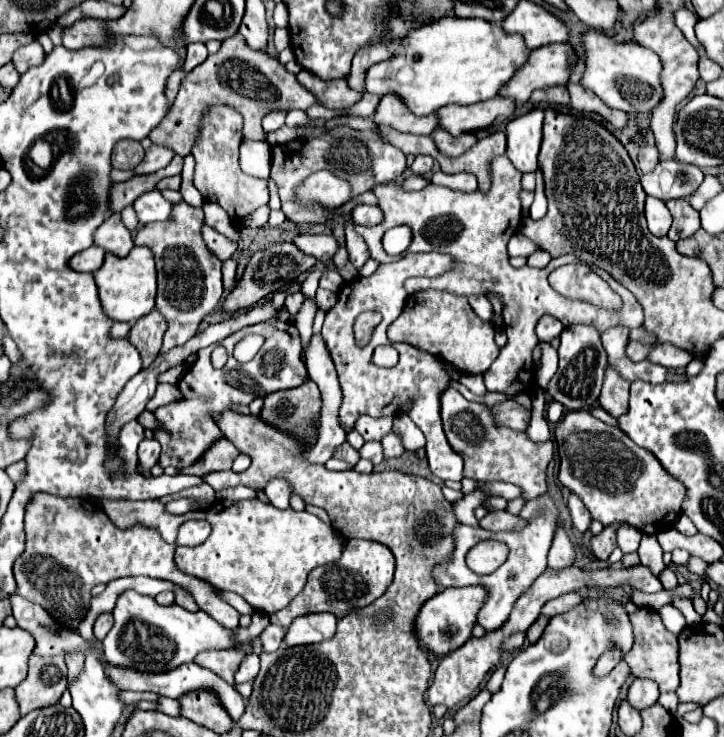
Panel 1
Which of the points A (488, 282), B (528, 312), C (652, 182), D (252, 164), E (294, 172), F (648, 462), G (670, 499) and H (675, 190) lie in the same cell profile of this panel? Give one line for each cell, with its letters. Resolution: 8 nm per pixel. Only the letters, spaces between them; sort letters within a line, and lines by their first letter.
A B
C H
D
E
F G

